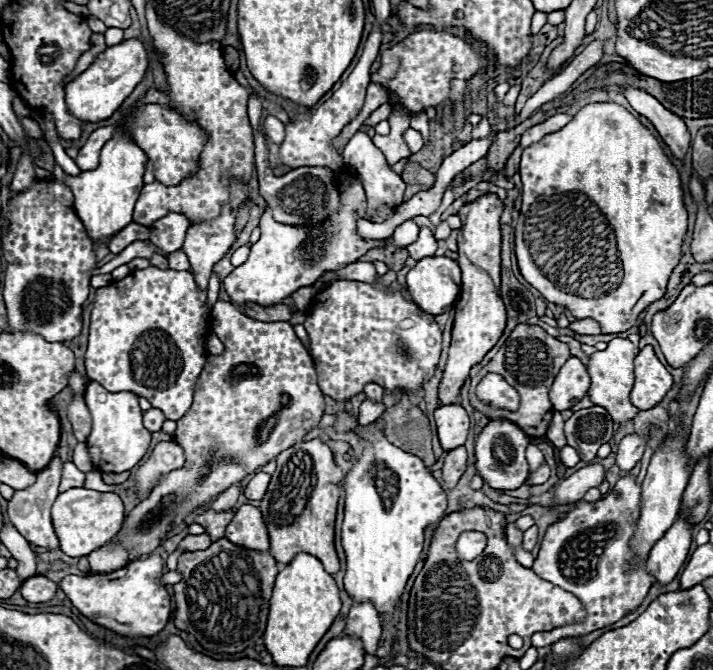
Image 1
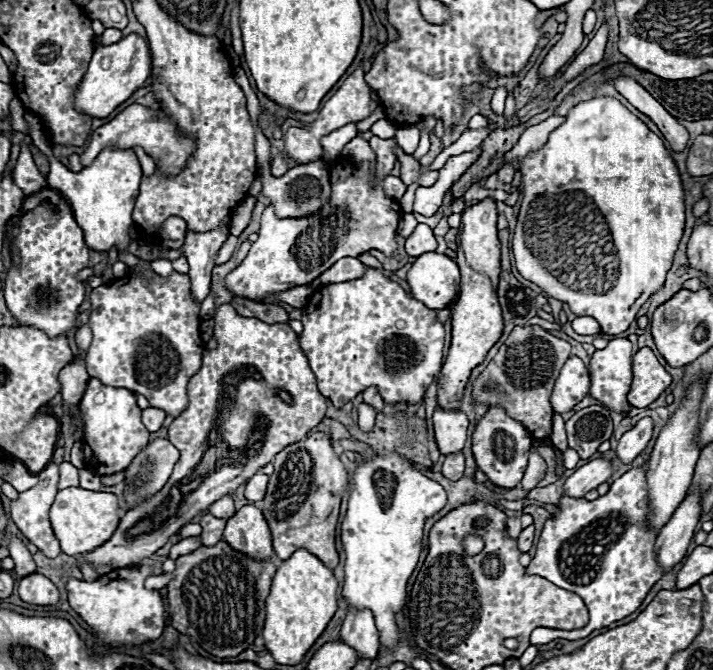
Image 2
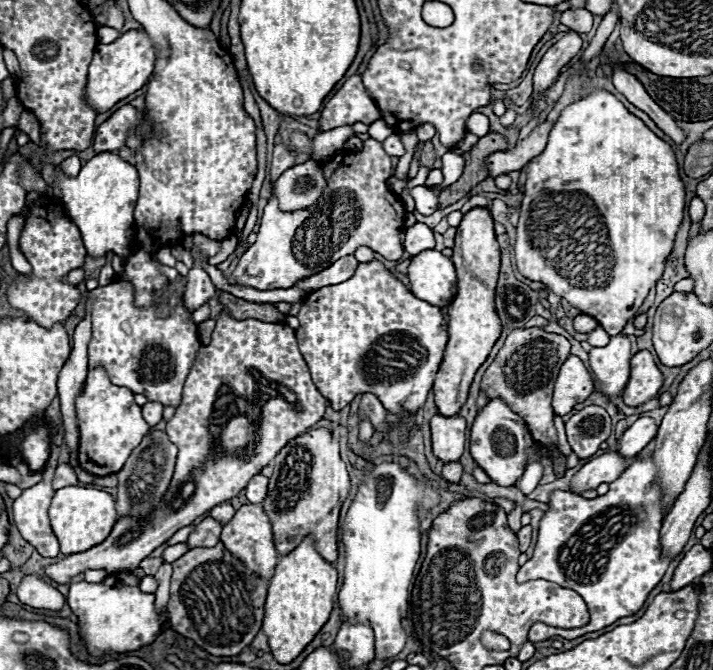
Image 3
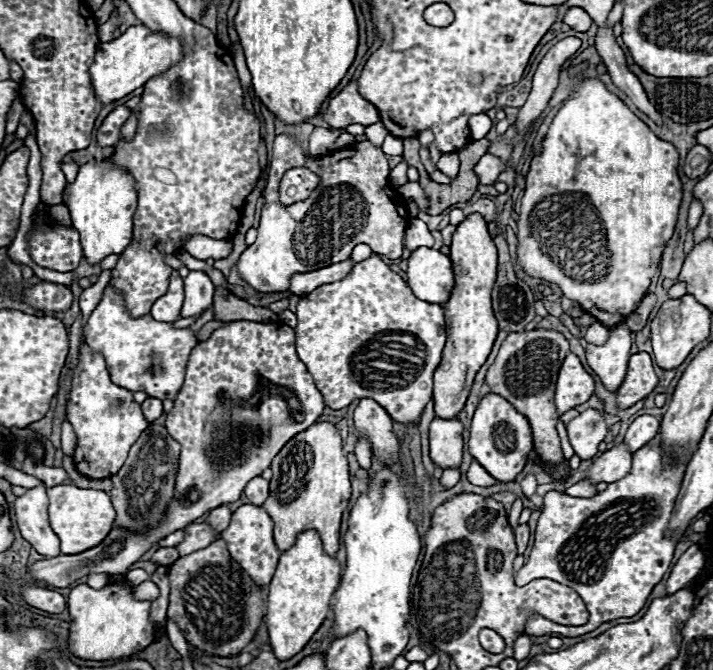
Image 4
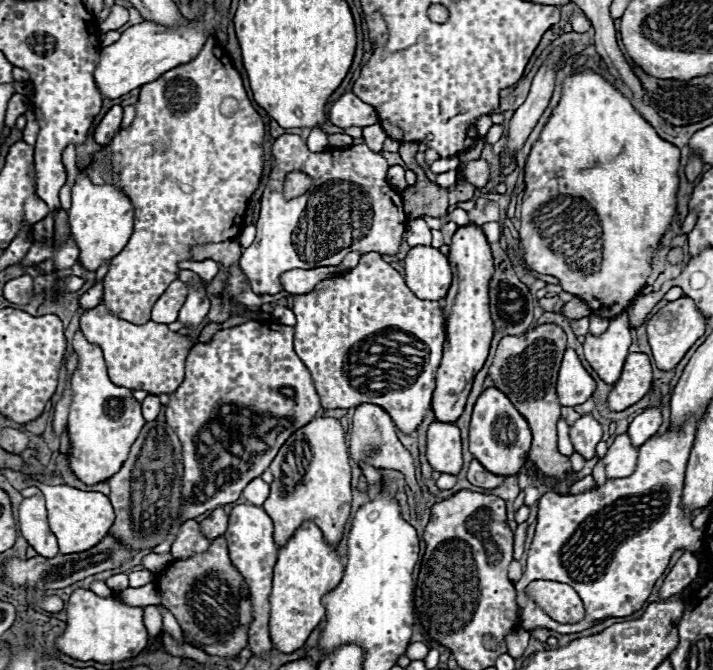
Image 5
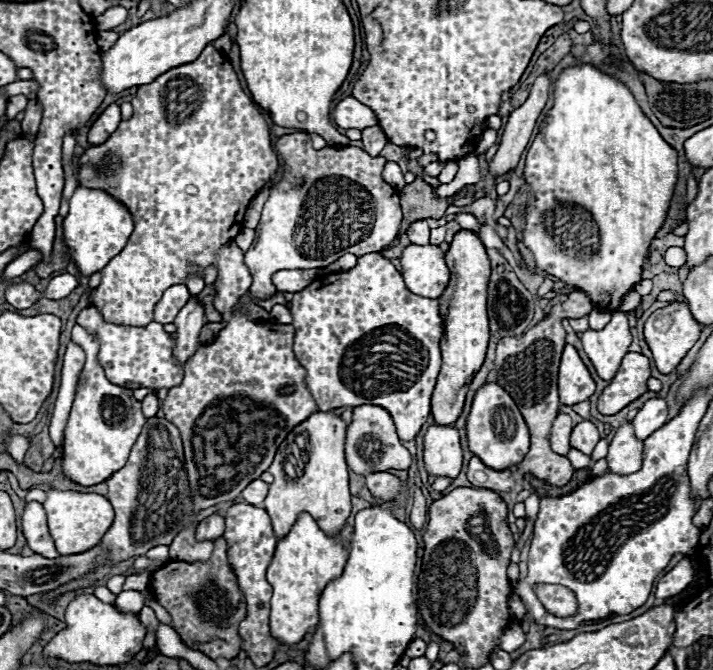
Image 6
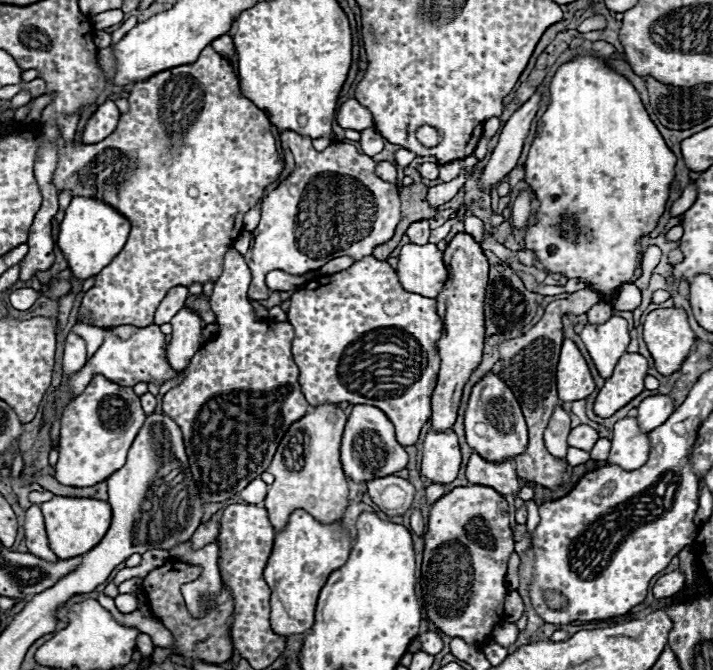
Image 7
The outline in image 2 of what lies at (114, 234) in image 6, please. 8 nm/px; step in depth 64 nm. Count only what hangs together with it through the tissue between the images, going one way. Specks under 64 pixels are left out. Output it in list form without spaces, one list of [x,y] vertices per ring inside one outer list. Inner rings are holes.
[[[106,148],[94,158],[90,166],[82,168],[80,172],[70,172],[64,164],[52,158],[46,178],[50,188],[56,188],[68,200],[78,226],[84,230],[84,240],[90,250],[108,252],[110,248],[118,248],[118,258],[122,262],[126,262],[128,266],[138,264],[138,258],[128,252],[128,246],[132,242],[128,228],[134,224],[132,210],[142,178],[140,162],[132,150]]]

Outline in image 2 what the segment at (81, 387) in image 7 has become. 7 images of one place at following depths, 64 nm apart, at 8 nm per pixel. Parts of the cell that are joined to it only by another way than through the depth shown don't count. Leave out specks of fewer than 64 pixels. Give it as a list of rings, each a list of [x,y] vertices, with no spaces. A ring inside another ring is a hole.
[[[148,272],[148,282],[140,276],[124,276],[90,292],[92,344],[86,354],[90,376],[98,376],[114,388],[128,388],[144,394],[150,404],[178,416],[186,408],[186,384],[202,362],[204,342],[200,338],[200,304],[190,300],[190,278],[174,272],[162,278]]]

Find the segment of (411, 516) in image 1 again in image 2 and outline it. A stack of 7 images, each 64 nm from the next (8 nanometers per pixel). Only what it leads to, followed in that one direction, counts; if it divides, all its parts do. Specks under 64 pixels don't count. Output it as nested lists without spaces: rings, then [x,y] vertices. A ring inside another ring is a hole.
[[[382,454],[372,456],[356,468],[354,488],[340,532],[346,552],[342,596],[348,602],[348,608],[370,610],[374,614],[384,652],[394,652],[400,646],[396,614],[402,612],[406,604],[406,584],[420,558],[424,520],[442,510],[444,504],[444,488],[420,474],[408,458]]]

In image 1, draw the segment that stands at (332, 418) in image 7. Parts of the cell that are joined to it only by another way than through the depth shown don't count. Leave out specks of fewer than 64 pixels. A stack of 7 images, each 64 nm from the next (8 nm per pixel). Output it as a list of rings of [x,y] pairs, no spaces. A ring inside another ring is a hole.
[[[320,438],[290,446],[276,456],[276,464],[276,472],[260,504],[270,532],[270,554],[280,564],[288,564],[298,552],[308,552],[316,556],[330,574],[336,574],[340,562],[334,550],[334,522],[344,472],[334,462],[328,444]],[[306,454],[310,456],[310,464]]]

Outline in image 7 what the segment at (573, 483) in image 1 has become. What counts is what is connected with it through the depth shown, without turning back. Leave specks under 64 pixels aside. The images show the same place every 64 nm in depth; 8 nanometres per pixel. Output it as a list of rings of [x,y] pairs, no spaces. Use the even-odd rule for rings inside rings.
[[[622,418],[612,430],[612,450],[608,456],[610,464],[618,464],[626,470],[642,468],[650,454],[648,434],[640,430],[638,418]]]

